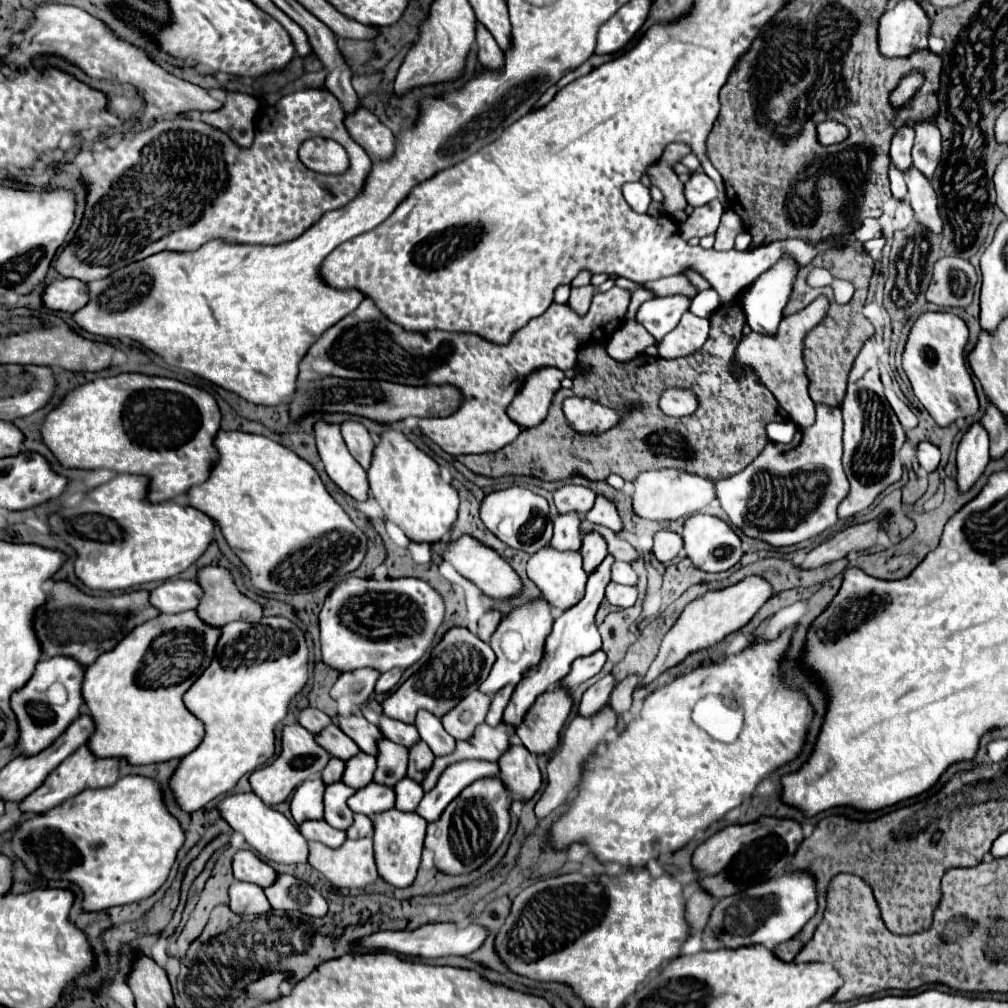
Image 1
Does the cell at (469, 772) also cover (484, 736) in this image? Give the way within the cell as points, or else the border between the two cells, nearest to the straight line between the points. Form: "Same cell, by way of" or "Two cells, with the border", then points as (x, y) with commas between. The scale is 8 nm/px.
Two cells, with the border (425, 792), (434, 789), (439, 777), (441, 777), (441, 773), (444, 773), (447, 767), (453, 766), (455, 763), (465, 762), (466, 760), (498, 762)

